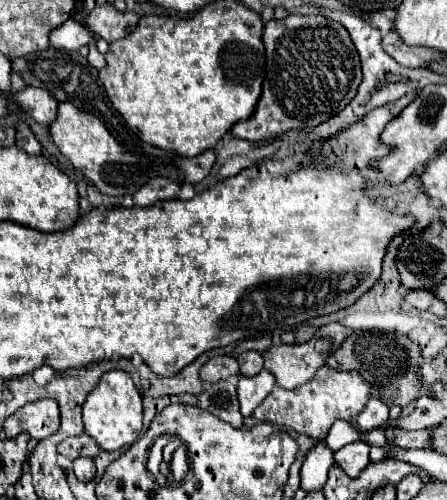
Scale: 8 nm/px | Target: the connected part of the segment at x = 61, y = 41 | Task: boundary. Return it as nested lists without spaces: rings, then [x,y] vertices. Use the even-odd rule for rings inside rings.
[[[67,19],[63,25],[53,29],[49,37],[55,49],[79,49],[91,43],[93,33],[81,21]]]

